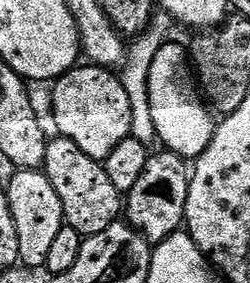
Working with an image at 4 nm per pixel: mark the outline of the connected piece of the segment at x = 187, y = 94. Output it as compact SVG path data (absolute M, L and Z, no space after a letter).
M166 41L160 52L156 52L156 60L152 60L152 72L148 72L152 124L157 141L162 141L169 153L183 160L196 160L212 140L216 118L204 101L195 79L189 73L186 75L182 70L174 70L174 66L187 65L188 62L187 47L174 41Z

